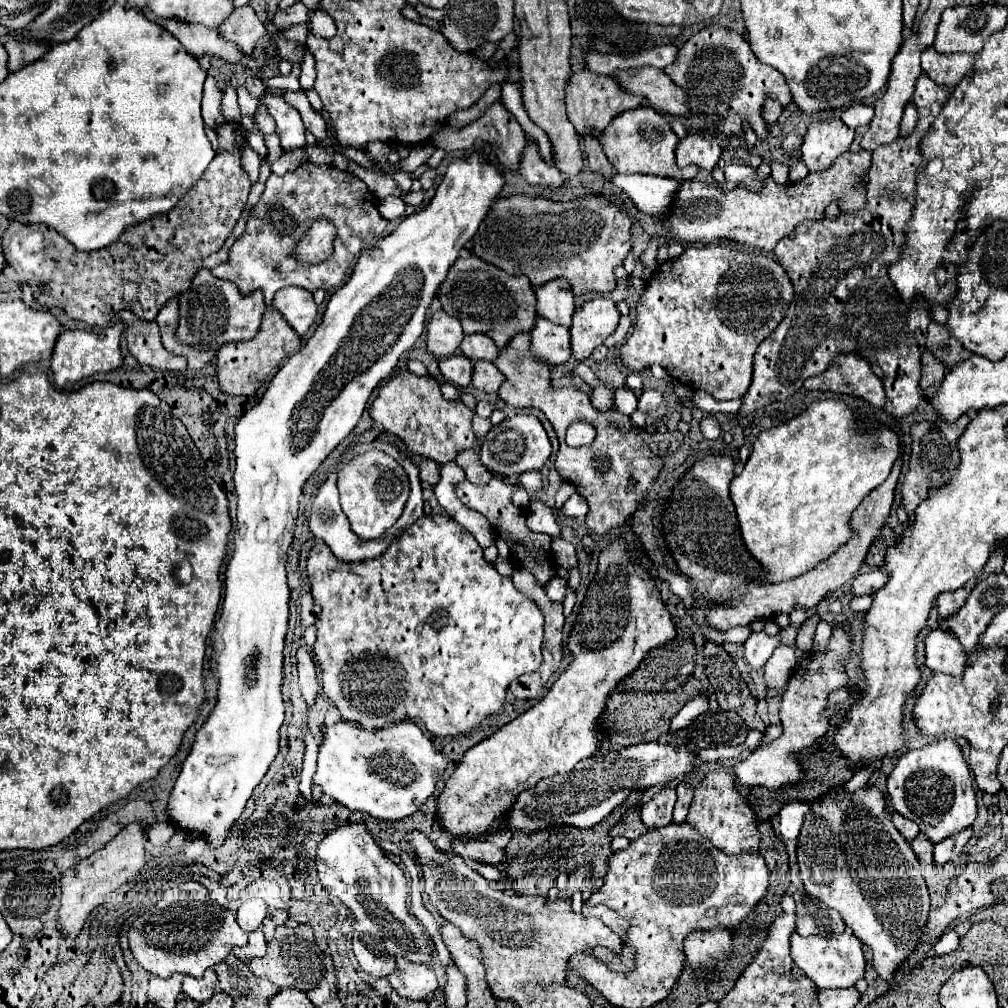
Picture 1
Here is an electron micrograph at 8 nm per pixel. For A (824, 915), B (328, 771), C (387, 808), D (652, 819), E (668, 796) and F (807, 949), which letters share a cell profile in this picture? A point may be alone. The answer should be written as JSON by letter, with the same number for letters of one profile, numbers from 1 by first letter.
{"A":1,"B":2,"C":2,"D":3,"E":3,"F":4}

